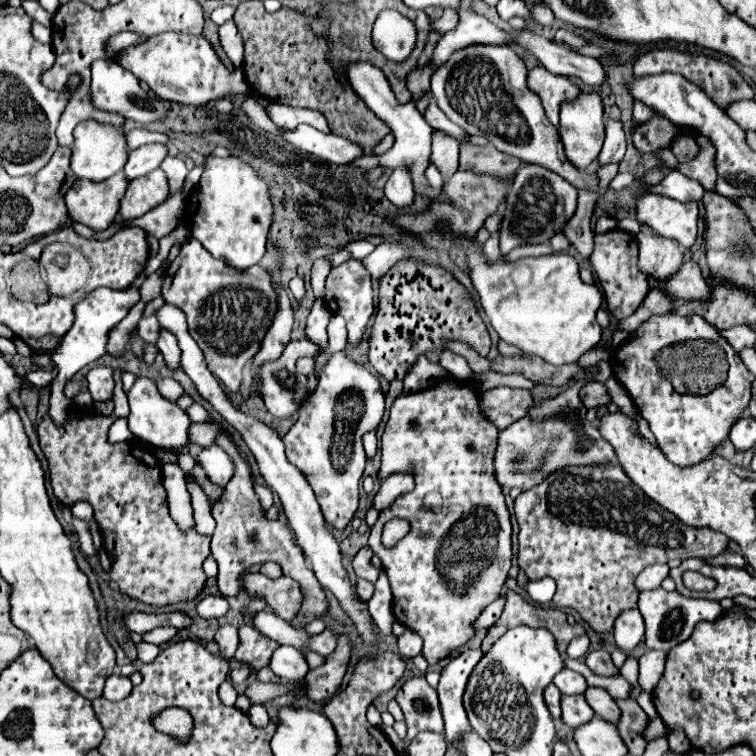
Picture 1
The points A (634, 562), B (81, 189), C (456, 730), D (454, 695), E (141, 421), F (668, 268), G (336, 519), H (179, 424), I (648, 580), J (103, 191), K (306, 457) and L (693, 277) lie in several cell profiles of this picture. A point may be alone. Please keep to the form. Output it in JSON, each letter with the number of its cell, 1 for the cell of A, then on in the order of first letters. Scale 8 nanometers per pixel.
{"A":1,"B":2,"C":3,"D":3,"E":4,"F":5,"G":6,"H":4,"I":7,"J":2,"K":6,"L":8}

